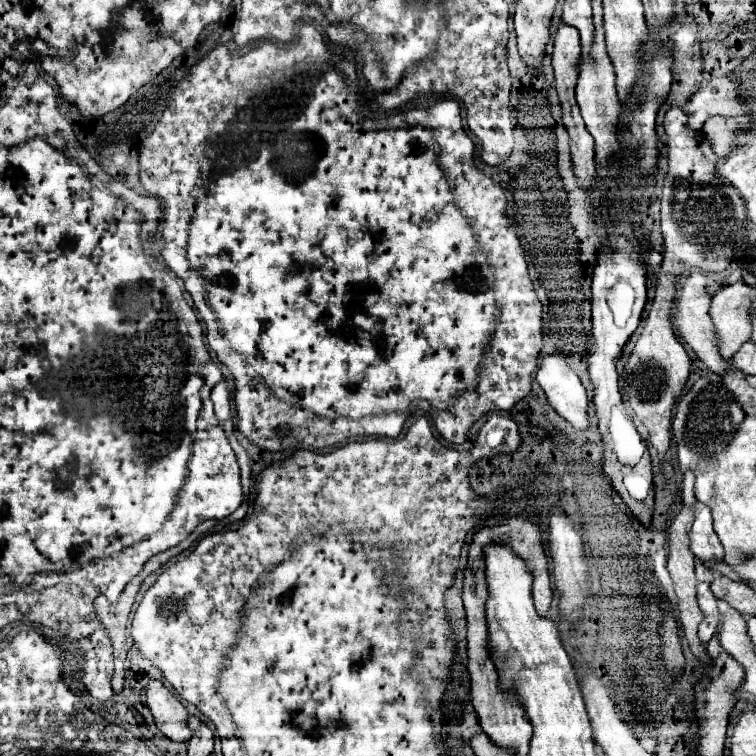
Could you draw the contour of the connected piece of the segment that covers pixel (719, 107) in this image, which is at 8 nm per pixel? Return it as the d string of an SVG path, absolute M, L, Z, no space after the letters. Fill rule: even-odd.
M716 78L706 82L682 106L690 130L700 130L710 116L742 116L746 106L738 96L738 84L732 78Z

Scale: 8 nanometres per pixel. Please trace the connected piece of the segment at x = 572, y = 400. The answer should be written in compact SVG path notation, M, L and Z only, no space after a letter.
M554 354L542 356L536 380L546 392L548 404L564 420L568 420L578 430L588 428L588 394L566 360Z

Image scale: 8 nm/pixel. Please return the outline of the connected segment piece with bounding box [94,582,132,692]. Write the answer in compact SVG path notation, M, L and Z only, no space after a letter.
M132 582L124 588L122 598L118 604L110 604L106 598L96 598L94 610L100 620L100 624L108 630L112 648L114 648L114 674L112 674L112 688L114 692L120 692L124 686L124 660L128 652L128 638L126 638L126 626L128 626L128 614L132 606Z

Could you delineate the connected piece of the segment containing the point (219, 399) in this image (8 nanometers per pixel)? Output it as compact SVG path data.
M222 380L212 388L212 402L214 402L214 412L217 419L231 418L230 413L229 415L228 412L223 413L223 411L230 410L230 398L232 398L232 392L230 392L230 382L228 380Z

